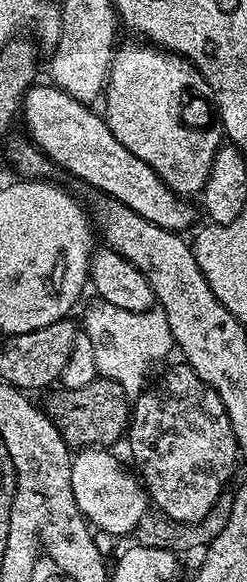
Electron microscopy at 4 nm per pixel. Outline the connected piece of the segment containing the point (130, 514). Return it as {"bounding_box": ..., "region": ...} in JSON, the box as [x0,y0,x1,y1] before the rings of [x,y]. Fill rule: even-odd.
{"bounding_box":[72,447,149,535],"region":[[[86,447],[73,456],[72,489],[77,507],[86,521],[110,535],[130,534],[137,530],[140,521],[149,512],[149,495],[141,480],[104,447]]]}

